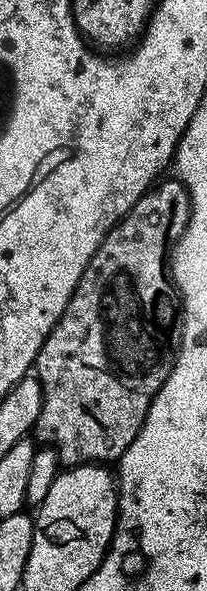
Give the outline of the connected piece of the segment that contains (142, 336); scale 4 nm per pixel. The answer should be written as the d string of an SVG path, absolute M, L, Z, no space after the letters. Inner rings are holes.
M177 179L166 180L159 180L147 189L100 243L64 315L38 352L36 376L42 385L42 410L33 432L38 433L37 440L43 446L56 450L63 466L117 462L128 443L136 439L151 399L174 366L174 356L182 342L182 327L180 305L168 276L166 236L173 221L178 227L189 223L190 190Z

